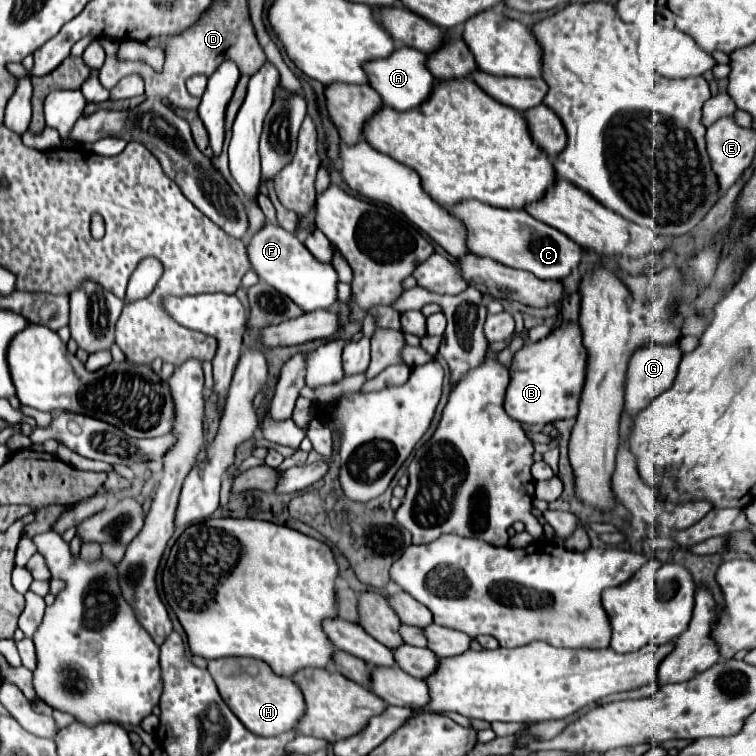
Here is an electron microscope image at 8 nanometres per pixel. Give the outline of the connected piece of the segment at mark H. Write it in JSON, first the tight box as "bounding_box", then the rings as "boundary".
{"bounding_box":[207,658,305,736],"boundary":[[[217,658],[217,660],[211,660],[207,664],[207,670],[213,676],[213,680],[219,688],[219,694],[225,700],[225,704],[231,708],[231,712],[235,712],[235,716],[245,724],[245,728],[257,736],[277,736],[277,734],[283,734],[287,730],[293,730],[297,726],[297,720],[305,712],[305,700],[303,700],[301,690],[289,678],[277,676],[261,660],[255,660],[255,658]]]}

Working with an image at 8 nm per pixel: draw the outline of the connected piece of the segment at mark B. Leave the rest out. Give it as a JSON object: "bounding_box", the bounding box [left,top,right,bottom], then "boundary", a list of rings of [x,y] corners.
{"bounding_box":[505,322,585,424],"boundary":[[[563,322],[539,342],[527,342],[515,352],[509,368],[509,388],[505,410],[521,424],[549,424],[565,418],[575,418],[585,384],[585,346],[581,340],[579,322]]]}

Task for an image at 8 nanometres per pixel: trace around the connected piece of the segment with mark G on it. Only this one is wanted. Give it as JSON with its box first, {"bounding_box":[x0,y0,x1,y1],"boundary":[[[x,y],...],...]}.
{"bounding_box":[623,344,681,416],"boundary":[[[649,344],[633,354],[633,360],[629,360],[629,380],[625,380],[625,408],[623,412],[629,412],[629,416],[637,416],[643,408],[647,408],[661,392],[665,392],[677,374],[679,362],[681,362],[681,350],[675,344]]]}

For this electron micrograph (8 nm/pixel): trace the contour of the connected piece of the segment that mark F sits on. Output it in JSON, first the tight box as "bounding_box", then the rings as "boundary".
{"bounding_box":[247,222,337,312],"boundary":[[[265,222],[261,232],[255,232],[247,244],[247,256],[251,268],[259,276],[259,280],[267,282],[281,294],[289,296],[297,306],[305,312],[317,308],[331,308],[337,302],[337,272],[331,264],[323,264],[297,240],[295,234],[283,230],[279,224]]]}

